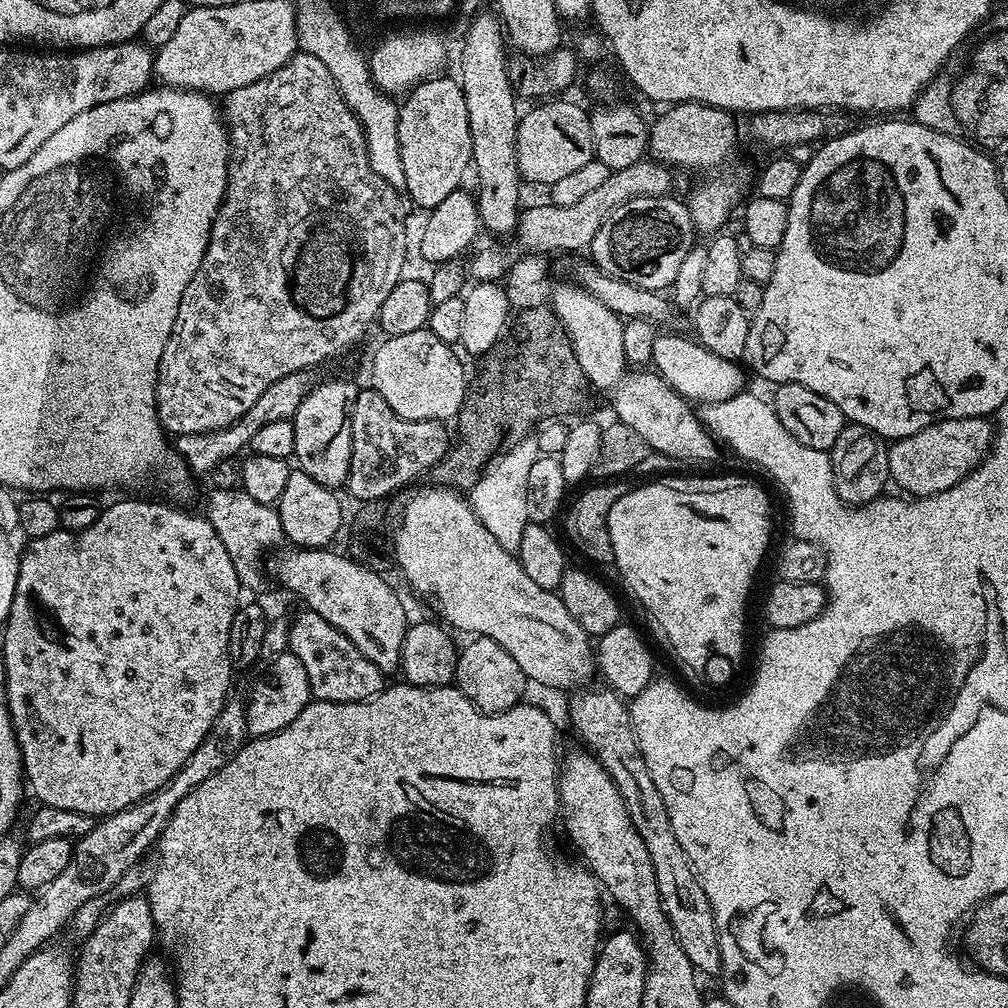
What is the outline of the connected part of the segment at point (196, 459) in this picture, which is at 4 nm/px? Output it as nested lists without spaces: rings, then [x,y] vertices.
[[[309,370],[286,374],[286,378],[278,378],[278,382],[272,383],[263,394],[258,394],[254,406],[250,406],[250,410],[246,410],[246,414],[242,414],[242,418],[238,418],[230,426],[218,430],[175,437],[175,451],[193,473],[214,471],[223,460],[228,460],[231,456],[236,455],[239,457],[251,445],[255,432],[262,430],[262,426],[266,426],[269,422],[291,420],[293,414],[298,410],[298,406],[302,406],[302,398],[306,398],[318,383],[316,374],[315,371]]]

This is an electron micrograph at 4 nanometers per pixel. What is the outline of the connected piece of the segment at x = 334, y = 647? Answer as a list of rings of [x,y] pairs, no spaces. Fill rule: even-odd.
[[[301,610],[296,617],[291,617],[288,629],[290,638],[287,651],[292,652],[306,669],[312,700],[362,702],[384,691],[385,673],[380,672],[378,666],[374,666],[374,662],[370,662],[370,658],[366,658],[366,654],[362,654],[362,650],[358,650],[358,646],[354,646],[346,634],[342,634],[342,630],[334,630],[334,626],[330,626],[322,614]]]

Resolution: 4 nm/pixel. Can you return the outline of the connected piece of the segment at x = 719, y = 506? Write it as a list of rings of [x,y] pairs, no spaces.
[[[676,476],[673,480],[656,478],[653,484],[640,484],[637,488],[629,487],[614,502],[610,510],[610,542],[614,546],[614,568],[620,571],[628,588],[640,599],[640,604],[653,616],[655,627],[668,628],[666,635],[672,636],[672,644],[680,648],[676,656],[684,656],[691,664],[704,664],[704,656],[708,652],[716,652],[724,656],[732,656],[737,662],[744,660],[744,619],[748,616],[748,595],[752,592],[752,579],[768,552],[768,543],[772,540],[772,504],[768,496],[752,480],[744,476]]]

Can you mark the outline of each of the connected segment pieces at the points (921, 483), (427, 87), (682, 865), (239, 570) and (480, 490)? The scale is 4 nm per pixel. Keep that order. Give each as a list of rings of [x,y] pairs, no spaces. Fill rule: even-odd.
[[[971,416],[970,418],[958,418],[957,420],[939,420],[937,424],[926,426],[922,430],[918,430],[918,434],[910,434],[901,440],[891,441],[888,445],[888,474],[893,485],[897,484],[901,493],[907,494],[909,497],[917,496],[933,496],[934,494],[942,494],[942,490],[950,490],[950,486],[954,486],[962,478],[966,478],[978,467],[981,462],[988,457],[994,443],[994,424],[991,419],[982,416]]]
[[[441,74],[424,80],[403,97],[398,118],[398,142],[402,150],[402,171],[406,173],[406,196],[423,210],[431,210],[461,187],[464,175],[473,167],[470,118],[466,114],[466,98],[459,79]]]
[[[599,687],[571,693],[568,716],[572,719],[572,728],[580,735],[580,740],[584,743],[581,745],[595,756],[606,774],[614,778],[614,786],[618,786],[618,794],[622,794],[622,802],[626,802],[626,814],[630,814],[634,830],[638,830],[642,842],[646,842],[650,862],[654,862],[654,878],[658,882],[660,901],[678,938],[678,946],[686,950],[686,958],[690,958],[697,973],[704,975],[705,972],[708,976],[719,977],[722,972],[722,950],[714,922],[714,910],[706,898],[706,890],[702,890],[682,845],[674,835],[674,826],[670,826],[670,814],[666,814],[666,802],[662,802],[662,794],[658,794],[658,786],[654,786],[654,778],[650,778],[646,758],[642,758],[642,750],[632,729],[629,705],[611,688]]]
[[[233,488],[214,489],[209,494],[202,512],[208,517],[210,526],[214,526],[218,538],[222,538],[222,546],[226,546],[230,562],[234,562],[234,570],[240,579],[241,589],[260,588],[264,580],[266,581],[262,561],[266,554],[279,549],[286,540],[282,530],[282,518],[273,505],[257,502],[255,498],[250,498],[250,494]]]
[[[529,434],[520,444],[501,452],[484,467],[478,482],[467,493],[474,514],[498,538],[498,542],[507,552],[515,553],[522,542],[522,530],[530,522],[526,514],[526,481],[530,479],[530,469],[541,455],[536,436]]]

